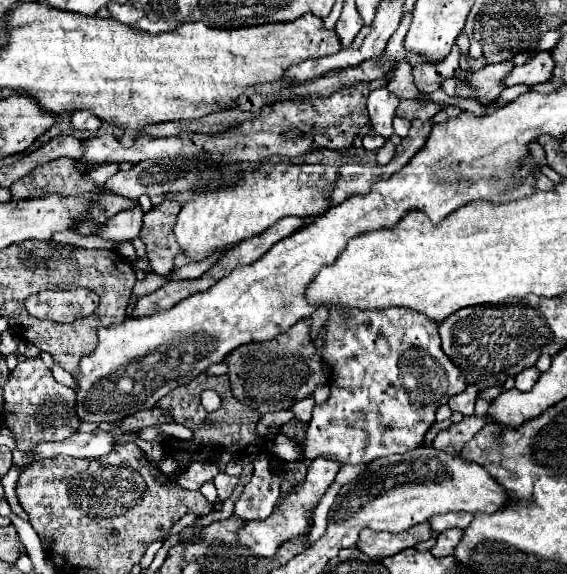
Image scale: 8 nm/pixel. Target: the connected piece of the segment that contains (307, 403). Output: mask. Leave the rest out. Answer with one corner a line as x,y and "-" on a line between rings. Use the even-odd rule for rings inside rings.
307,398
307,400
301,400
299,404
295,404
295,406
291,408
291,412
295,414
295,418
297,418
299,422
307,424
307,422
311,420
311,410
313,410
313,406
315,406
315,400
313,400
313,398

